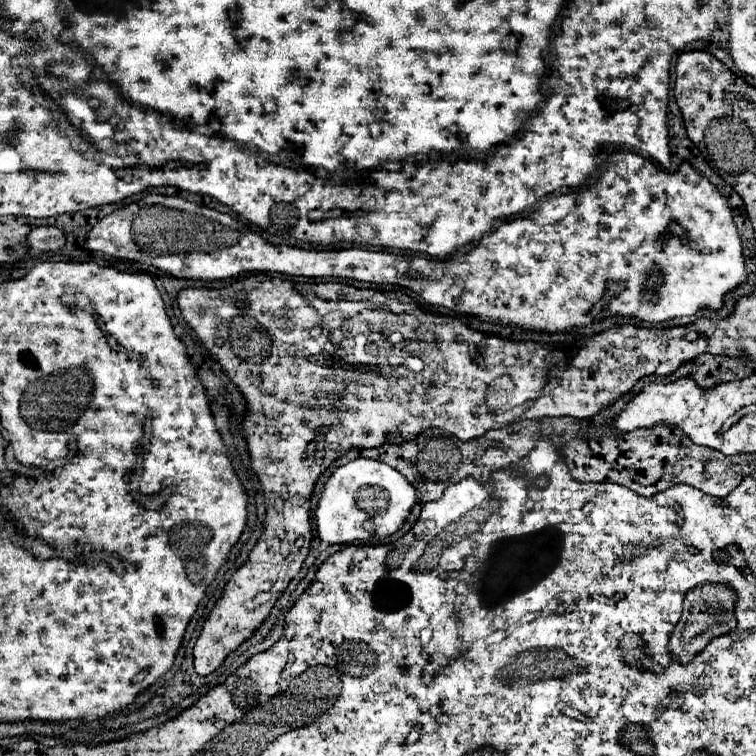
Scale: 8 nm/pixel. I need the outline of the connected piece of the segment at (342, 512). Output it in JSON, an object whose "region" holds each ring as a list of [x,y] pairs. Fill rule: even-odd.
{"region":[[[358,457],[326,479],[316,507],[316,529],[324,543],[352,543],[384,539],[396,533],[416,503],[416,489],[410,481],[382,461]]]}

